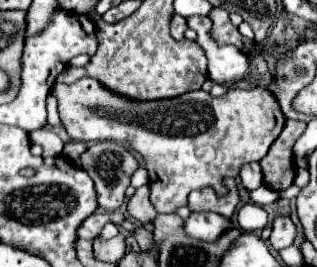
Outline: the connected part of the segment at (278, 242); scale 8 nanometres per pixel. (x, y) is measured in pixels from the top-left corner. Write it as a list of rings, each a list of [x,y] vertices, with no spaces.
[[[278,215],[272,221],[272,235],[270,235],[272,247],[276,251],[290,247],[294,243],[294,239],[296,239],[296,225],[292,223],[292,219],[288,215]]]

